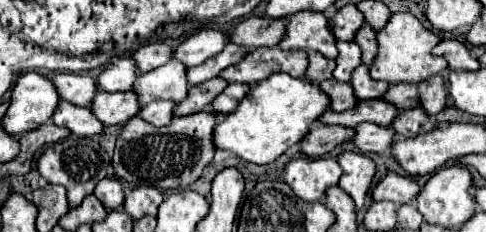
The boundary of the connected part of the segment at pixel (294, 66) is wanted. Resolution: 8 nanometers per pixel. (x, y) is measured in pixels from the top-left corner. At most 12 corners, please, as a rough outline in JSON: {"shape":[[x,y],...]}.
{"shape":[[257,47],[227,67],[229,83],[255,85],[277,71],[305,77],[307,51]]}

